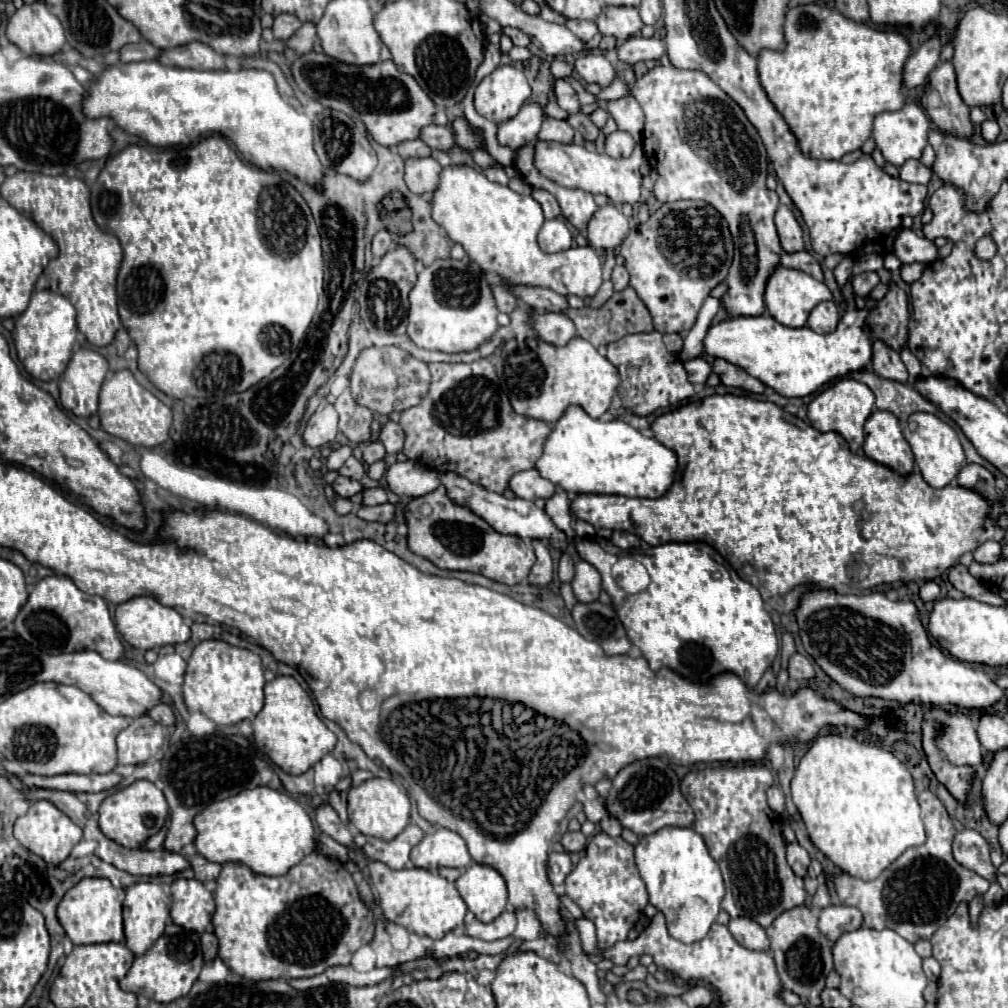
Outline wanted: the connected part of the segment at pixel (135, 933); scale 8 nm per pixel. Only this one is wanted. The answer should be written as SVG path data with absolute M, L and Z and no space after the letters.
M154 882L132 884L126 890L126 900L124 900L124 934L126 934L124 944L136 956L142 956L154 944L154 940L162 936L168 914L170 914L170 896L162 890L160 884L154 884Z

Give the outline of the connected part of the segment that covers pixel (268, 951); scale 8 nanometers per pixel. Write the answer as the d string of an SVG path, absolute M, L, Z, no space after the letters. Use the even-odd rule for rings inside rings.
M312 852L284 876L262 876L240 862L226 862L216 882L216 912L212 926L220 944L218 956L232 972L248 980L308 978L332 966L346 966L352 954L374 938L374 912L364 904L352 874L342 862L320 852Z

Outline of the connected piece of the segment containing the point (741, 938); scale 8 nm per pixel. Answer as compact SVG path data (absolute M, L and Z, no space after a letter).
M744 916L732 918L728 924L728 930L734 936L734 940L738 944L742 944L744 948L750 948L754 952L768 952L770 950L770 942L766 938L764 928L750 918L744 918Z

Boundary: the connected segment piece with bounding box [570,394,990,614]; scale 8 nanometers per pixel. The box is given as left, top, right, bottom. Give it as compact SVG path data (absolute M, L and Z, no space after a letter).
M712 394L704 398L702 402L690 402L686 406L680 406L676 410L660 414L652 422L654 438L670 448L678 456L678 472L670 486L670 490L656 498L656 500L642 500L642 498L626 498L626 496L602 496L602 494L578 494L572 504L572 516L578 520L584 520L592 524L594 528L608 528L608 530L626 530L648 542L650 546L666 544L666 542L704 542L714 546L720 556L728 558L732 568L752 586L758 588L762 600L776 610L778 614L792 614L798 610L798 600L804 596L804 590L794 590L798 586L812 584L812 590L834 590L838 594L866 594L870 588L884 586L884 584L906 584L912 580L932 580L940 574L944 574L948 568L952 568L958 558L966 552L972 552L978 546L978 534L984 528L984 522L990 514L990 504L976 492L966 490L962 486L944 486L940 490L928 486L920 472L912 472L910 476L902 478L896 472L892 472L886 466L880 466L878 462L862 456L852 454L846 446L846 440L836 432L818 432L810 424L802 422L796 416L790 416L780 406L772 402L758 402L752 398L732 396L732 394Z

